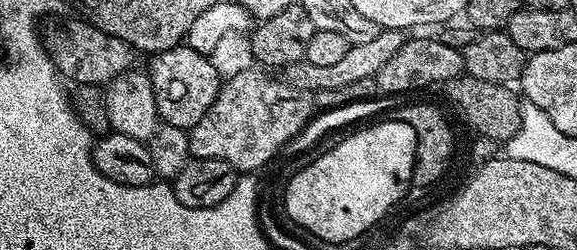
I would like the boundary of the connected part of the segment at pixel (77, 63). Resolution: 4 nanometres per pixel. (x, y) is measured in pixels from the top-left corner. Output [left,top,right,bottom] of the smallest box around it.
[45,19,137,87]

